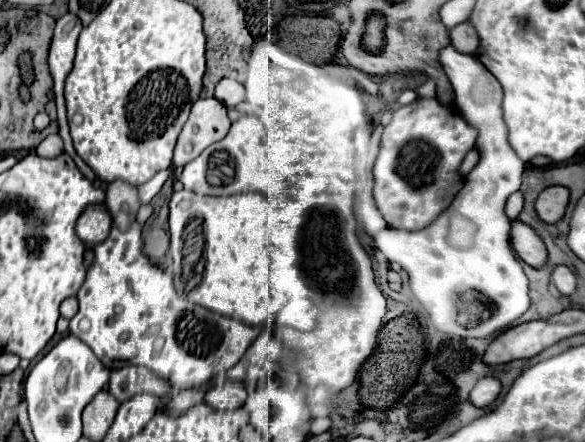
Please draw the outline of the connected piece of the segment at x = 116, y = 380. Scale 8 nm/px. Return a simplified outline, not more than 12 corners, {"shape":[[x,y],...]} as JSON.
{"shape":[[139,366],[113,370],[107,392],[119,402],[171,388]]}

